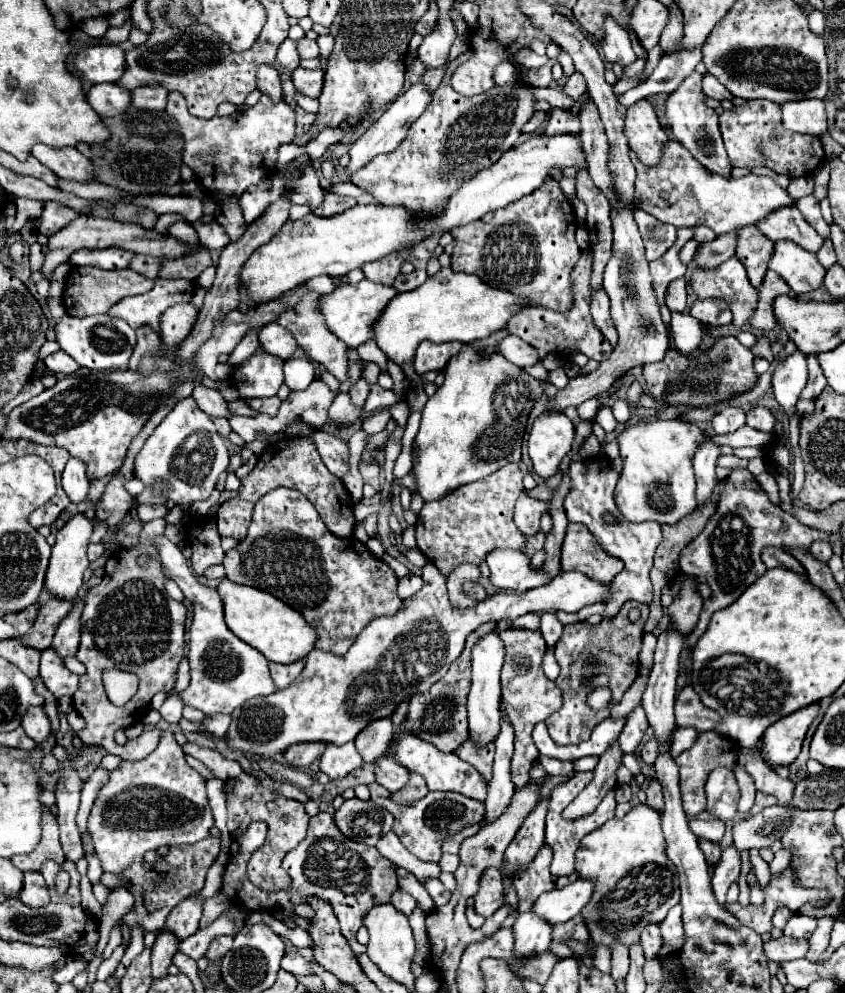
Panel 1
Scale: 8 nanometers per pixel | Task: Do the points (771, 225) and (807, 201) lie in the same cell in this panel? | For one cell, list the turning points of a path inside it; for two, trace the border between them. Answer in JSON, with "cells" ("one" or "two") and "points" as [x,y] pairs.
{"cells":"two","points":[[793,206],[802,213],[804,220],[810,226],[813,226],[814,230],[825,239]]}

